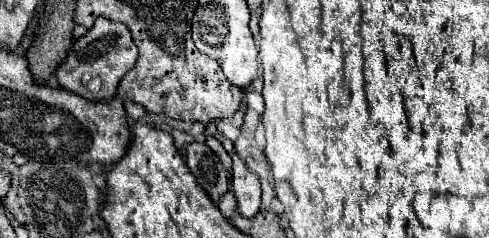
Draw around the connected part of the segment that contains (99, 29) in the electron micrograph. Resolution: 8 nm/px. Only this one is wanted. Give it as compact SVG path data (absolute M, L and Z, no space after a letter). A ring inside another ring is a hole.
M98 17L94 27L88 29L86 35L82 35L80 39L76 39L72 43L72 47L66 53L64 63L54 71L54 75L56 75L58 85L62 89L68 89L68 91L72 91L80 97L86 97L86 99L90 97L92 101L102 101L102 99L114 97L114 89L118 87L118 77L124 77L124 73L134 67L136 59L138 59L138 49L130 37L128 27L122 23L114 23L104 17ZM86 71L92 71L94 75L98 75L102 79L100 91L96 91L96 93L86 91L86 87L82 85L82 75Z

